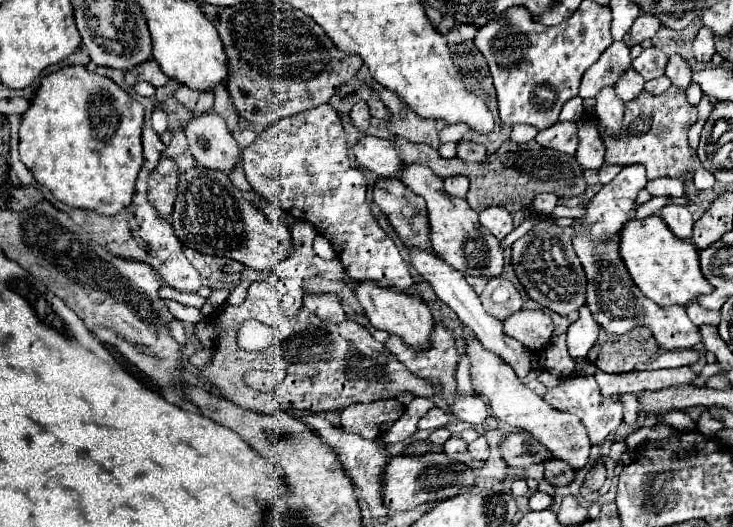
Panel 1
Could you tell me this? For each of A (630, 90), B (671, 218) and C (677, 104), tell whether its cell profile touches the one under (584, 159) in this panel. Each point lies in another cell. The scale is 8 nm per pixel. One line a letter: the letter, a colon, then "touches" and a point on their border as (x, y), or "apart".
A: apart
B: apart
C: touches (604, 150)

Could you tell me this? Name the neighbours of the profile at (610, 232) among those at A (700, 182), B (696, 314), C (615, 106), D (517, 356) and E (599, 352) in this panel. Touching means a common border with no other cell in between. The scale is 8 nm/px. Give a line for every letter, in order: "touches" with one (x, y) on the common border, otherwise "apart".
A: apart
B: touches (690, 319)
C: apart
D: apart
E: touches (632, 329)

